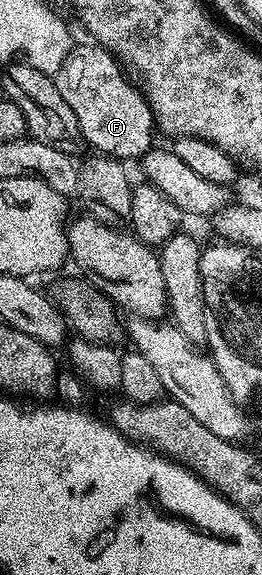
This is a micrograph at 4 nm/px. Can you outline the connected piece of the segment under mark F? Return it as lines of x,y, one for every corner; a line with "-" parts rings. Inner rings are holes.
75,44
61,64
61,68
53,76
57,84
57,92
61,92
62,98
69,103
73,116
77,116
79,132
84,143
92,146
92,151
108,158
128,160
127,158
142,159
153,146
151,137
157,134
155,125
155,113
149,108
146,95
138,85
135,86
123,75
124,67
118,58
106,50
104,46
90,44
91,46
80,46

